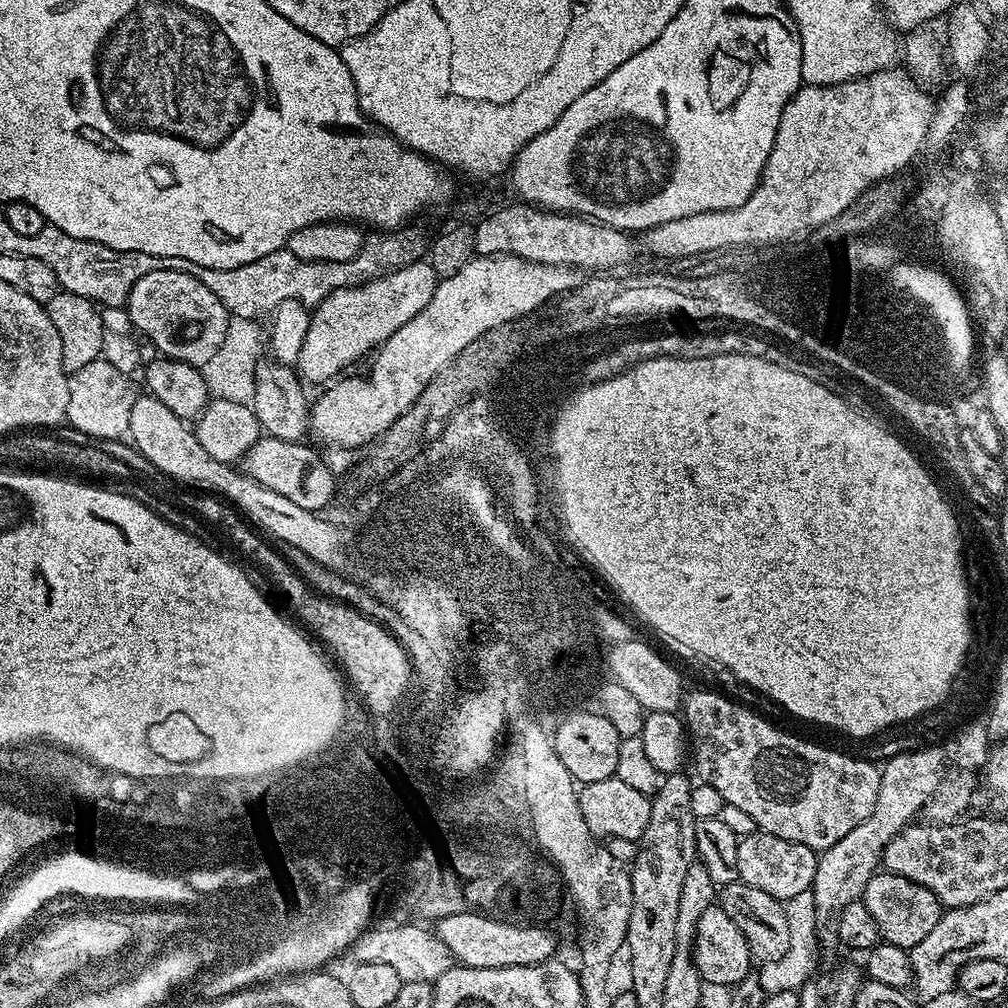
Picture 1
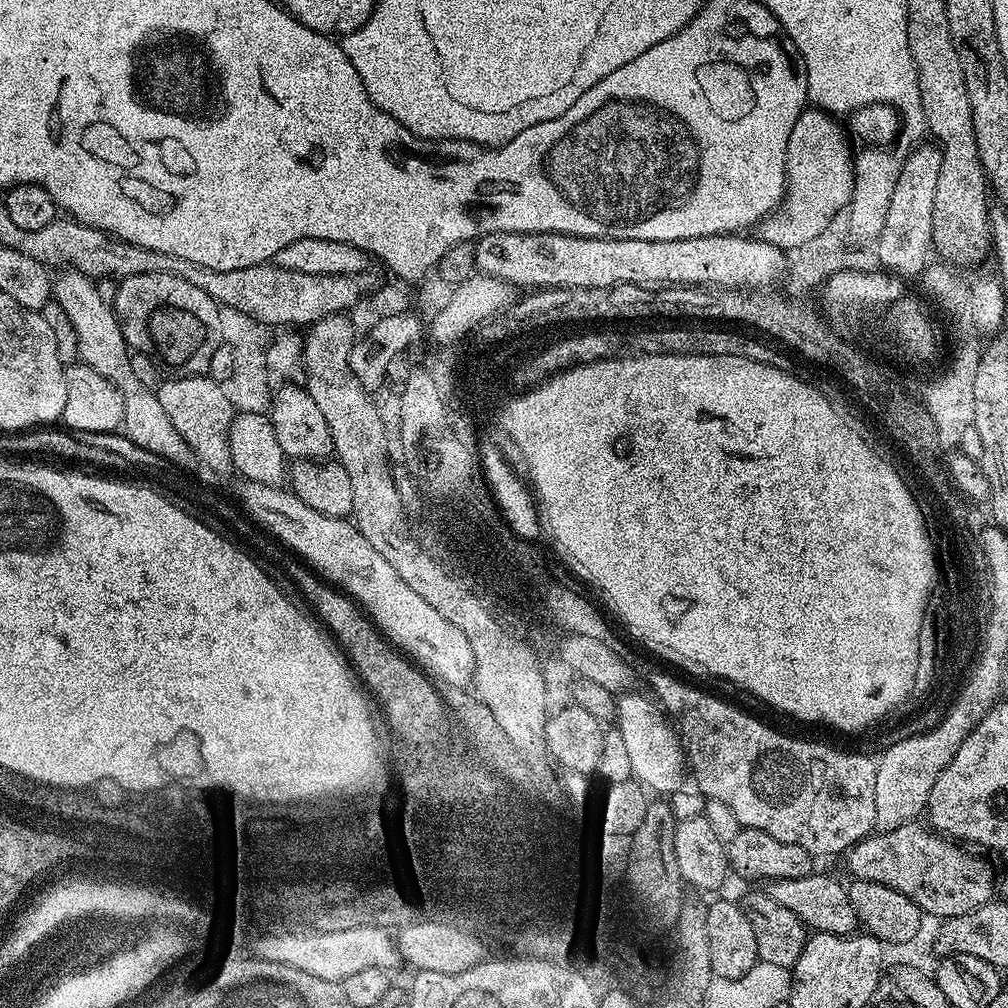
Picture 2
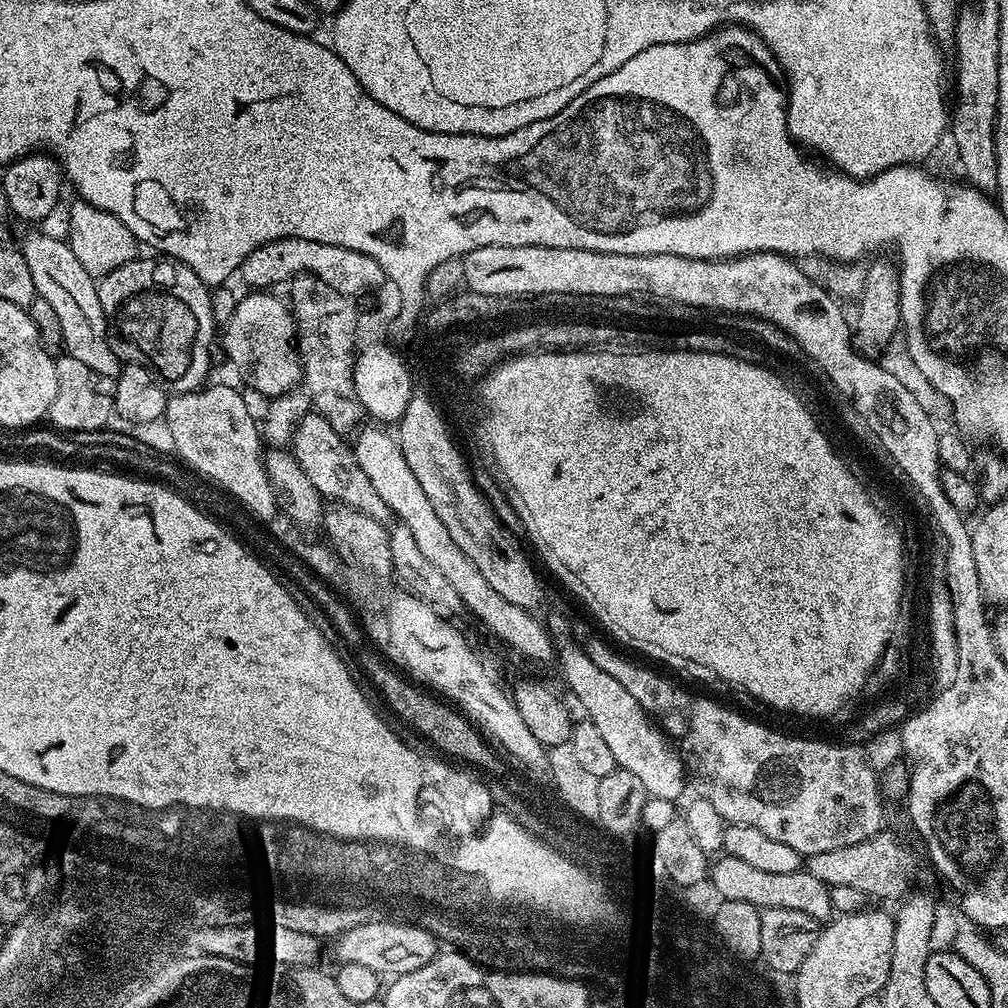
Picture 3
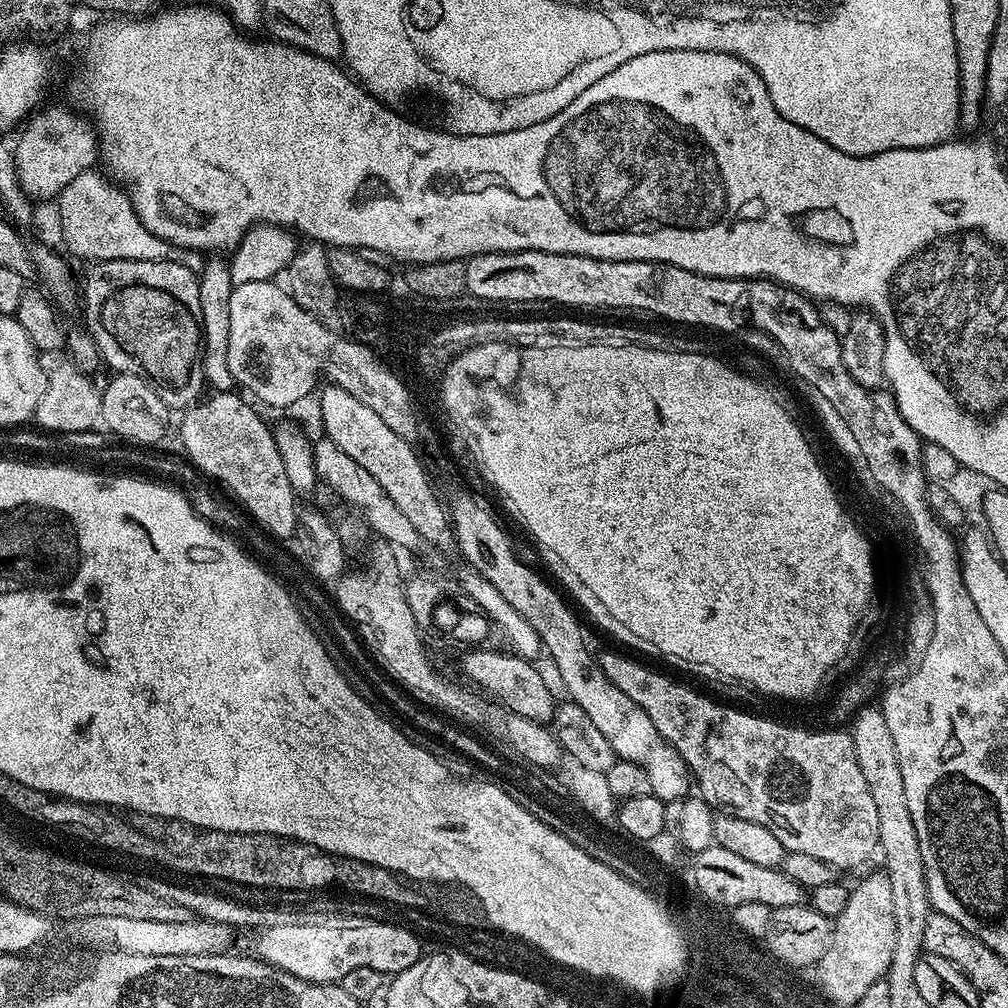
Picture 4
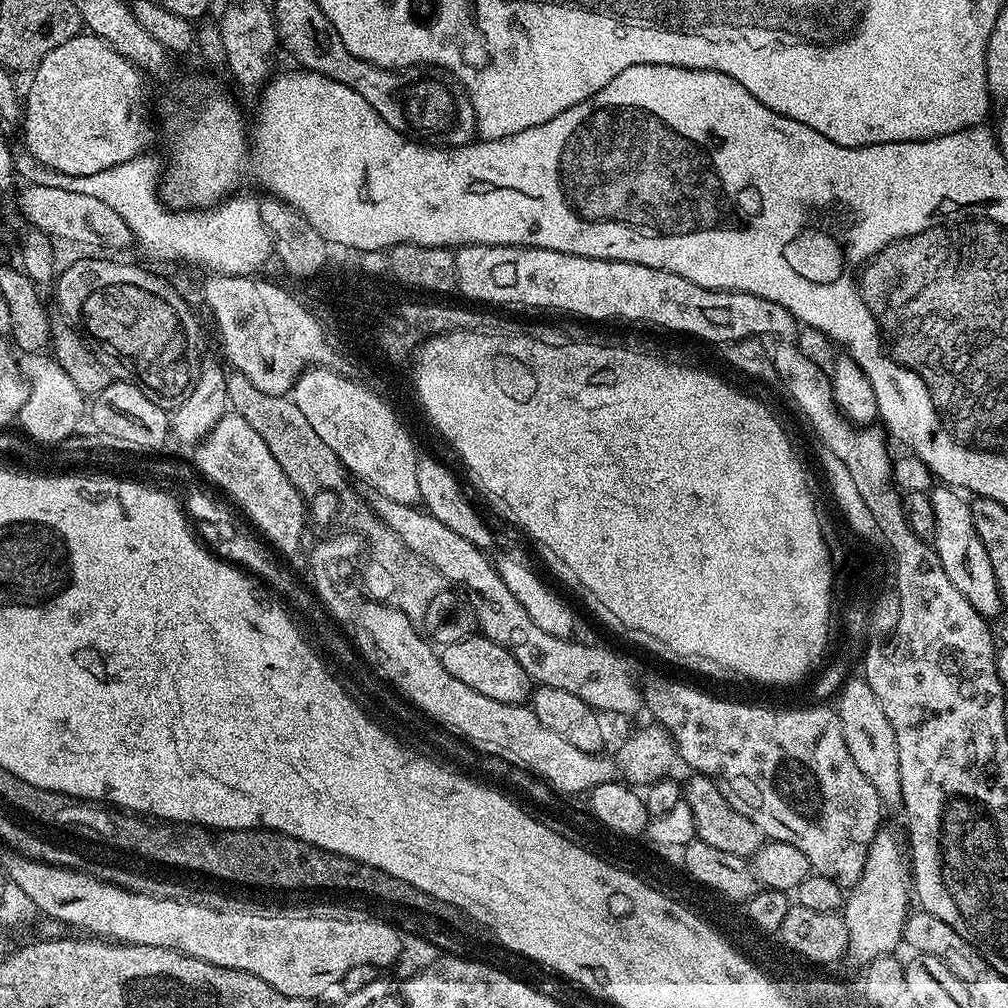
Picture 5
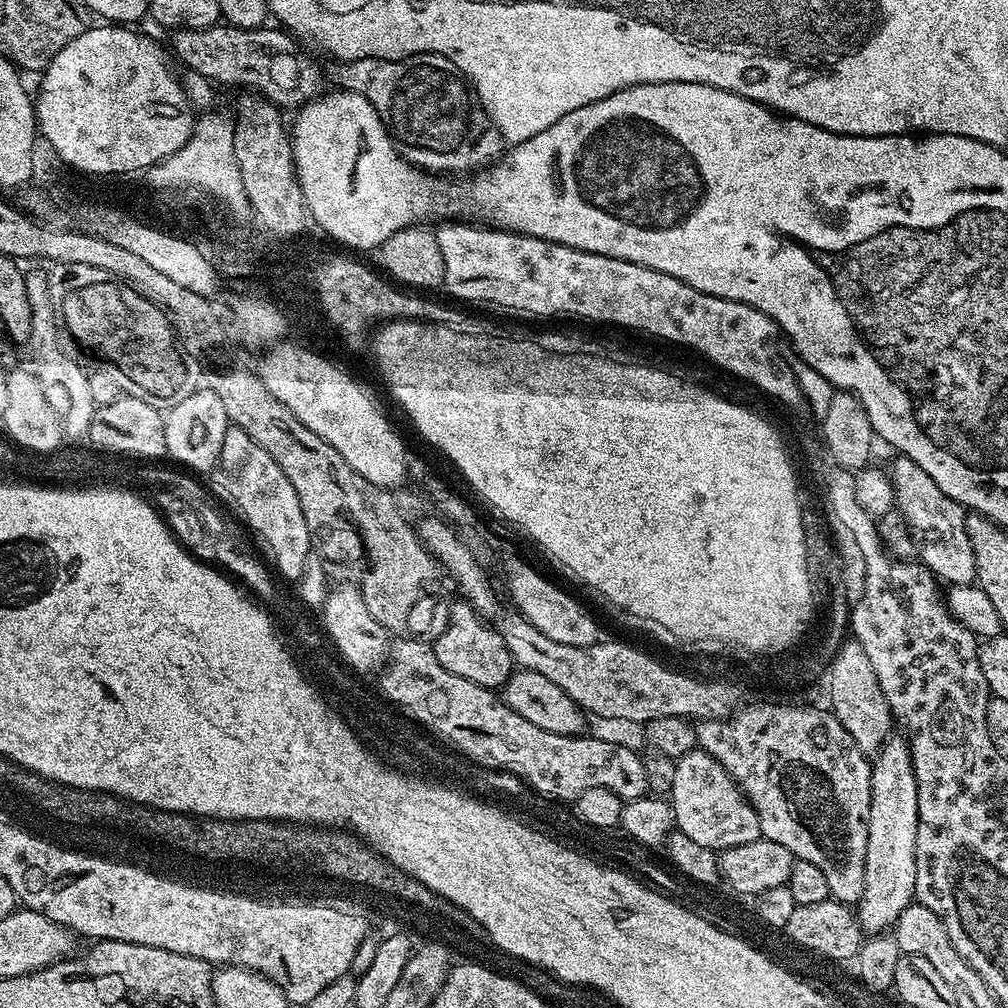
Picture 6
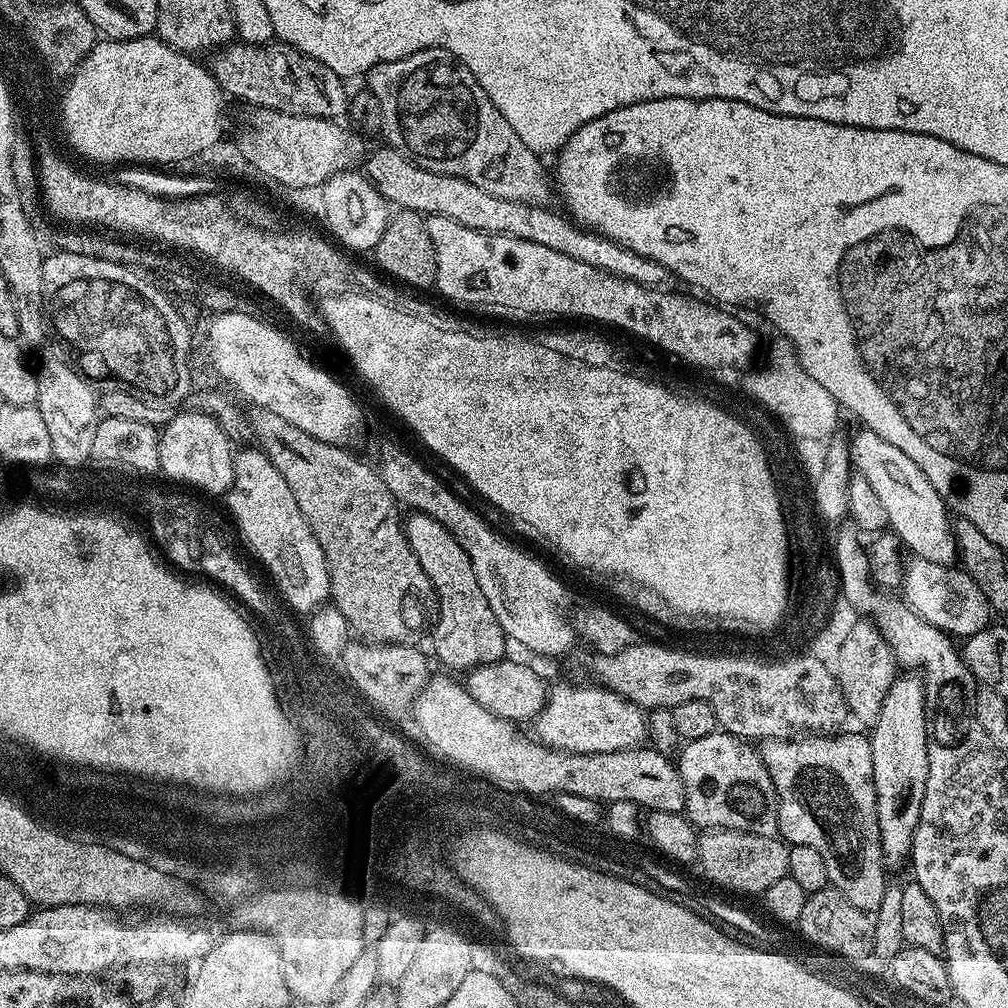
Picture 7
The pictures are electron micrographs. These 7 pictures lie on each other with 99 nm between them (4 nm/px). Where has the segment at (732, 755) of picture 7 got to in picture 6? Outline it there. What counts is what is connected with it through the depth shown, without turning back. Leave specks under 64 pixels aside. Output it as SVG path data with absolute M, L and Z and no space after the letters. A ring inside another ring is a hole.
M699 750L687 752L676 761L674 770L674 786L670 793L670 803L676 819L675 827L686 838L698 842L698 846L706 846L713 850L723 850L734 846L746 846L746 842L761 839L760 823L754 806L747 796L734 782L732 775L723 768L710 754Z

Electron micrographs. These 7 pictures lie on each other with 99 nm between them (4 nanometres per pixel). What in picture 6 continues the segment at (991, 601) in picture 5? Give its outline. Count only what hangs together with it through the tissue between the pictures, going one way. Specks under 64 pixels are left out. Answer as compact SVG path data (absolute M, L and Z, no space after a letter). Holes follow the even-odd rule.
M903 454L895 458L897 460L890 467L894 504L911 532L911 543L918 553L919 563L925 564L945 585L971 585L976 579L976 567L974 550L966 534L966 509L954 502L954 498L942 494L938 482L911 458Z

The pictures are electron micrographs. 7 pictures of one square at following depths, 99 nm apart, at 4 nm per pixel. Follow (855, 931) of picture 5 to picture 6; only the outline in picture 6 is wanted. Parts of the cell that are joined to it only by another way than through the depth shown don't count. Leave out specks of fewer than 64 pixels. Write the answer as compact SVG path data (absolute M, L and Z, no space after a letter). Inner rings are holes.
M893 734L871 761L870 822L866 838L866 882L858 905L860 927L868 934L884 934L914 902L916 839L918 838L918 782L907 739Z

